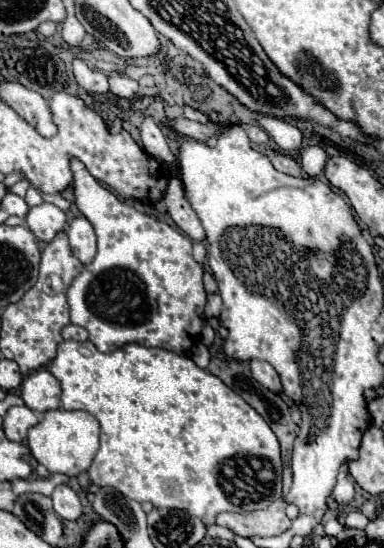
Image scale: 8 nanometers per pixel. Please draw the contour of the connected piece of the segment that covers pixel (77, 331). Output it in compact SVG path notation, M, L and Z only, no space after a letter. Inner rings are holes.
M67 325L63 329L63 339L73 339L73 341L87 341L87 331L79 325Z

